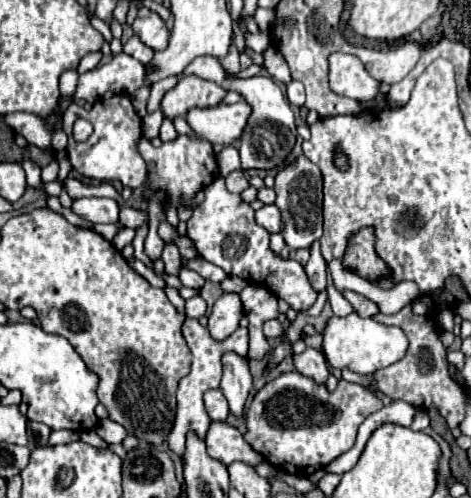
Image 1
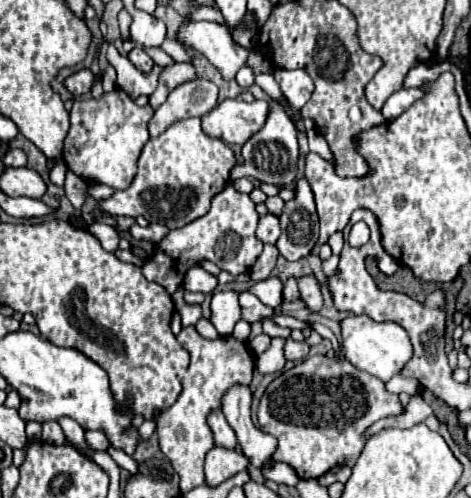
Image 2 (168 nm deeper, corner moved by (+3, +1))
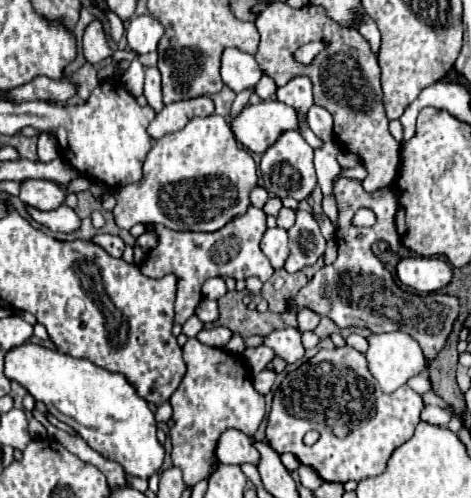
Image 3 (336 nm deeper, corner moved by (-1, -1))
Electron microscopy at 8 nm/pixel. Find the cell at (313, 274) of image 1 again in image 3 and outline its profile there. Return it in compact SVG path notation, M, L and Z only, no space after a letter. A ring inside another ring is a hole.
M302 308L298 312L298 330L306 332L306 330L314 330L320 322L320 316L316 312L312 312L310 308Z

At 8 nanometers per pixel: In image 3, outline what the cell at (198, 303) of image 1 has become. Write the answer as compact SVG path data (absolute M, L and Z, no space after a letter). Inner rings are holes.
M194 314L194 316L190 316L186 322L184 322L184 326L182 326L182 332L186 334L186 336L196 336L200 330L204 328L204 322Z

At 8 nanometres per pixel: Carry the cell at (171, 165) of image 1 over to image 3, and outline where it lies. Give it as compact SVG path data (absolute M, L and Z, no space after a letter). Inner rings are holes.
M212 114L206 118L190 120L182 130L154 140L152 150L144 160L144 176L140 182L122 186L114 192L114 220L120 228L130 230L134 224L162 224L170 230L192 230L192 232L214 232L228 224L234 216L246 212L250 200L248 192L256 186L256 164L246 148L242 148L226 118Z

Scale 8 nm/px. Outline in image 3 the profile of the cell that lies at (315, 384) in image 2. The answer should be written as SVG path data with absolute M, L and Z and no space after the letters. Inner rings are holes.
M350 346L320 350L308 364L290 372L274 392L266 440L276 452L290 452L302 464L314 468L326 482L360 482L384 472L390 452L414 434L422 408L420 394L408 386L384 394L370 374L364 354L358 350ZM308 430L320 432L320 440L314 446L302 444Z

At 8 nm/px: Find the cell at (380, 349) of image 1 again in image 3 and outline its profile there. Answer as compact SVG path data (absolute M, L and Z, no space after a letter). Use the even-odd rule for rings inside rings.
M398 330L398 332L390 332L390 334L370 334L366 340L368 340L368 350L366 350L368 368L384 392L394 392L396 388L406 384L408 378L426 370L424 354L422 354L418 342L410 334Z

